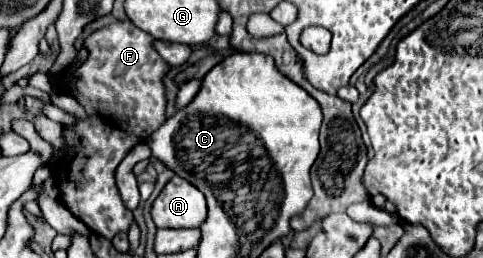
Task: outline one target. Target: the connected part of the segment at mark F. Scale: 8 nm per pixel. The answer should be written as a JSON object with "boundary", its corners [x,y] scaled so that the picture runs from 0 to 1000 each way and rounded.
{"boundary":[[[267,78],[238,85],[213,116],[193,124],[176,178],[184,194],[184,225],[159,264],[155,295],[159,318],[143,349],[164,403],[180,426],[184,465],[164,465],[151,496],[135,496],[135,543],[143,566],[151,566],[135,612],[135,651],[122,682],[122,736],[126,775],[139,791],[151,837],[159,837],[168,860],[176,860],[197,907],[209,907],[217,922],[234,922],[242,899],[263,899],[275,829],[255,791],[251,752],[238,721],[238,651],[259,612],[259,597],[284,566],[288,550],[304,543],[337,473],[342,473],[342,349],[337,349],[337,295],[346,279],[346,240],[317,194],[313,178],[317,147],[304,124],[292,124],[280,109]]]}

